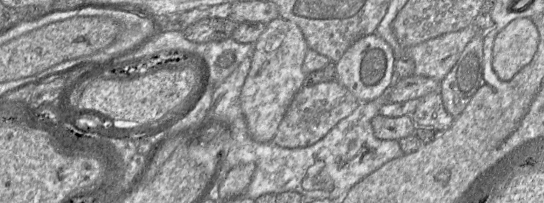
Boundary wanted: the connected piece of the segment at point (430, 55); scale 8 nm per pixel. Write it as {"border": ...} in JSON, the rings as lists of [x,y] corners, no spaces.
{"border":[[[473,24],[459,31],[405,48],[405,53],[414,60],[414,75],[441,81],[453,68],[461,52],[479,31]]]}

